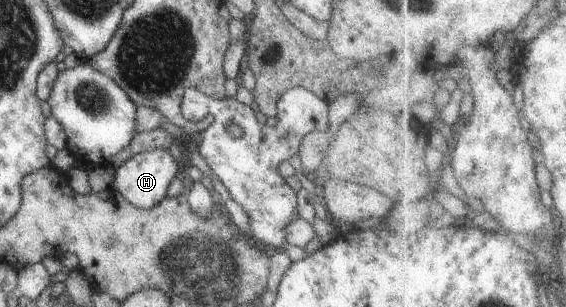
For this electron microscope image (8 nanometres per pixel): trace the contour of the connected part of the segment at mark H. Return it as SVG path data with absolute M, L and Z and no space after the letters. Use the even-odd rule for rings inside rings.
M153 148L140 154L135 154L127 162L121 164L115 173L112 186L114 192L119 192L125 200L135 204L136 208L149 209L161 202L173 181L178 177L179 166L169 150Z

